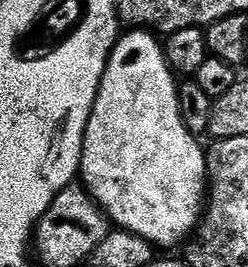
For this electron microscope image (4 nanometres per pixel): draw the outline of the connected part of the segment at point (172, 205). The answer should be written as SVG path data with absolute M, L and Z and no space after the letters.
M131 28L120 37L111 49L111 59L107 61L107 67L103 73L103 79L99 85L99 95L93 104L93 112L89 116L89 124L85 128L85 140L83 141L83 155L79 172L82 185L87 187L87 191L94 198L95 203L107 213L108 218L120 230L128 230L145 240L149 240L151 245L156 248L162 246L175 246L186 243L194 235L200 221L201 215L205 210L205 195L209 190L207 180L207 155L204 147L199 147L200 139L185 128L181 120L179 111L179 87L177 85L176 75L167 62L165 46L154 33L148 32L142 28Z

